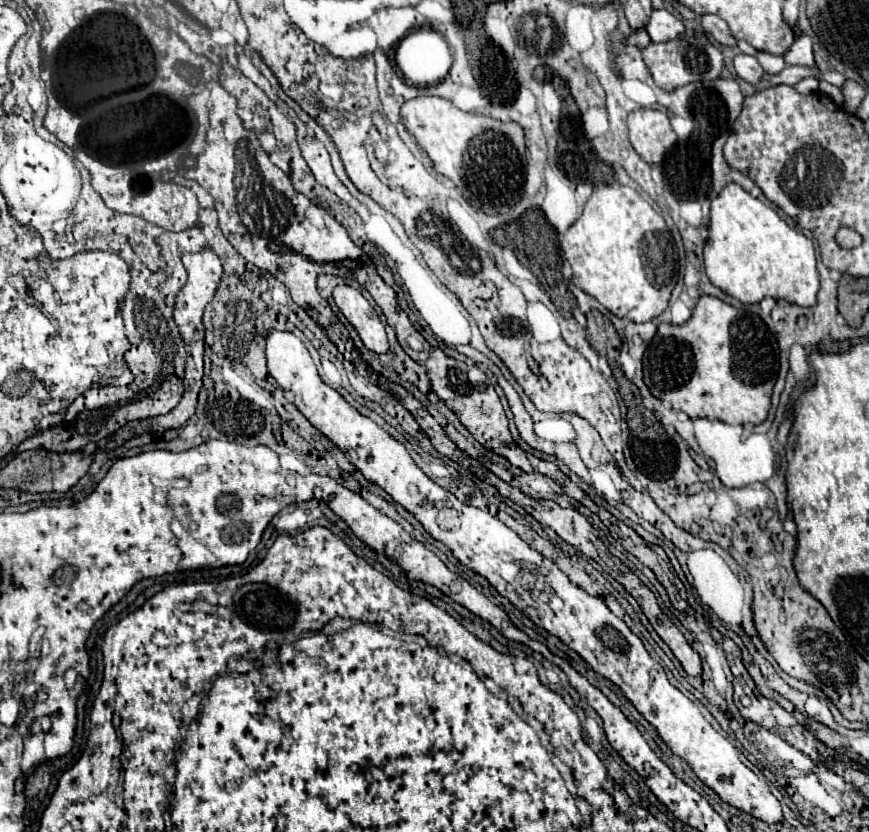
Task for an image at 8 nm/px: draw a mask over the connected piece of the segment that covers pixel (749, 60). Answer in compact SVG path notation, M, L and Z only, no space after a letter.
M736 55L734 57L734 69L736 69L736 75L748 83L754 83L758 85L762 75L764 75L764 69L760 67L760 63L756 61L756 57L750 57L750 55Z

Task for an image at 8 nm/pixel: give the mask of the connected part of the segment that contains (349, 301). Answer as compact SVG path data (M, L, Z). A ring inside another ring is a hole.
M338 285L334 289L334 299L344 317L356 327L364 345L374 353L388 351L388 339L384 331L384 323L380 321L374 307L366 301L366 297L348 285Z

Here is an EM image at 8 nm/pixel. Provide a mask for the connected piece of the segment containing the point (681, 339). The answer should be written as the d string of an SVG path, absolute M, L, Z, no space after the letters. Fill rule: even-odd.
M702 295L692 317L682 325L662 323L644 351L644 383L650 393L668 401L690 419L706 417L728 425L762 423L780 369L778 343L758 315L736 309L718 297Z

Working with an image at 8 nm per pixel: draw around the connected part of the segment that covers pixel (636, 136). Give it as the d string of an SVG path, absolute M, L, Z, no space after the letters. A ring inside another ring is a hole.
M638 109L628 117L630 143L646 163L660 163L664 153L678 141L670 119L660 109Z

